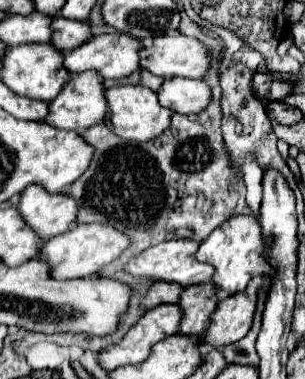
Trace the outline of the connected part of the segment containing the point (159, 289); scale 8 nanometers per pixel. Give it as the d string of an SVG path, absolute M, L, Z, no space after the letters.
M164 281L152 283L146 297L140 301L140 307L150 309L150 307L156 307L160 303L176 303L180 291L182 291L182 287L178 283L164 283Z

